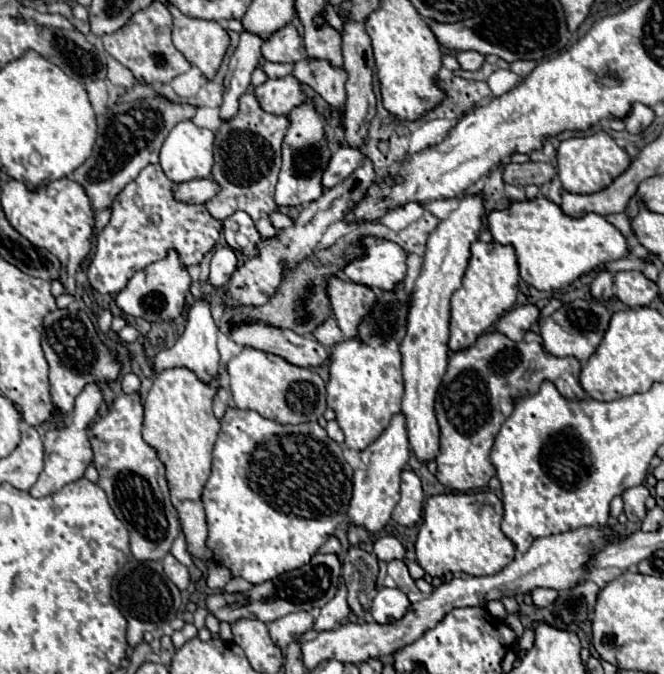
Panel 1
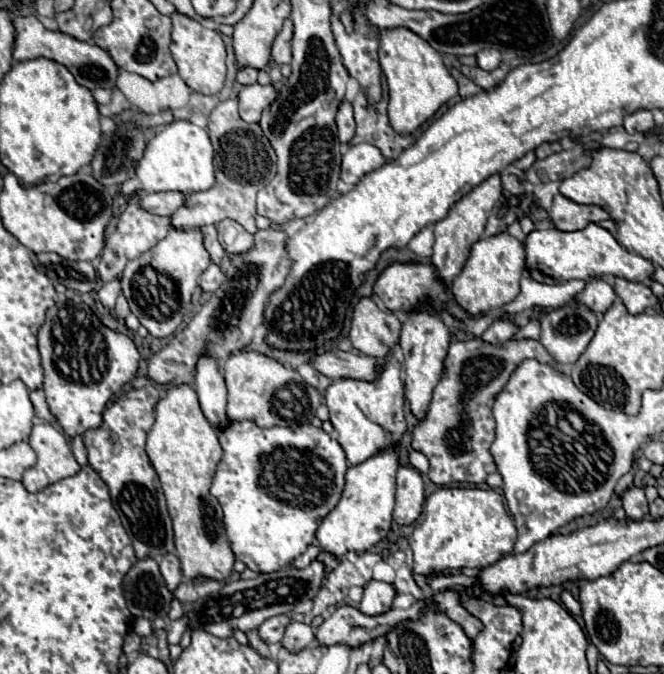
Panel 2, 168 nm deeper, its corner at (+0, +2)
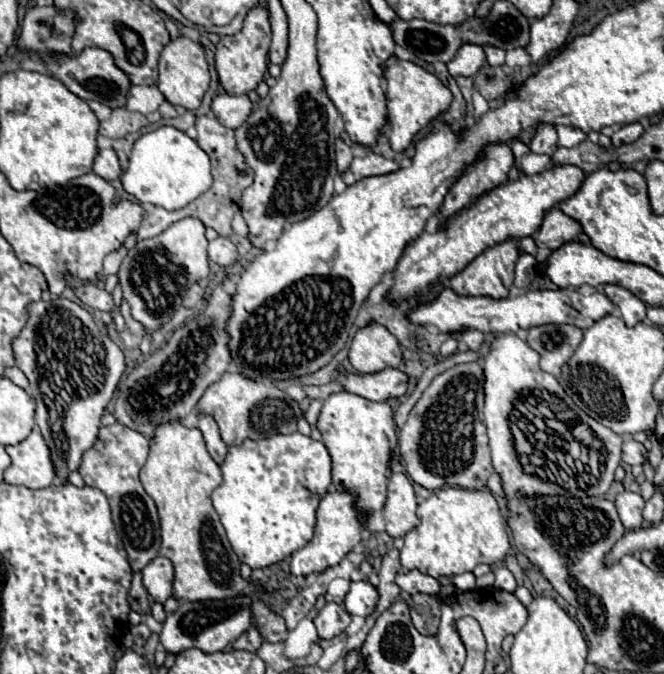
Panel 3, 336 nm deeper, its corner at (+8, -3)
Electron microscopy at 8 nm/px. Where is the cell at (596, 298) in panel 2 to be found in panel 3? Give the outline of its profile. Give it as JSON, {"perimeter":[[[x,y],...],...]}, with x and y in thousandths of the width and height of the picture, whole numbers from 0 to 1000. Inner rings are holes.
{"perimeter":[[[670,427],[661,442],[649,451],[631,451],[616,475],[637,484],[658,484],[664,493],[697,493],[697,490],[721,490],[727,496],[764,496],[764,493],[788,493],[803,484],[818,481],[863,481],[875,490],[887,487],[902,472],[920,466],[926,451],[905,433],[893,433],[887,439],[872,436],[869,430],[794,430],[776,442],[764,439],[755,445],[736,439],[691,439],[679,427]]]}

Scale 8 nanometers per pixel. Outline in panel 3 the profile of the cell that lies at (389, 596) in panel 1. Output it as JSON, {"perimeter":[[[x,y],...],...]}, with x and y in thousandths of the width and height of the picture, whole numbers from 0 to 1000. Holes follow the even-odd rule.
{"perimeter":[[[550,861],[529,864],[529,872],[520,884],[520,905],[532,914],[556,914],[565,905],[565,896],[571,890],[571,881],[565,869],[559,869]]]}

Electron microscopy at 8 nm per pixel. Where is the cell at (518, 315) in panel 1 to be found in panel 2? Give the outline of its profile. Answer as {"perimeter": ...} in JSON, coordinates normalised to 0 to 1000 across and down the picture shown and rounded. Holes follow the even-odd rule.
{"perimeter":[[[752,473],[752,476],[745,476],[745,479],[724,497],[724,503],[733,506],[733,509],[761,509],[761,506],[767,506],[779,491],[782,491],[782,485],[773,479],[773,473]]]}

